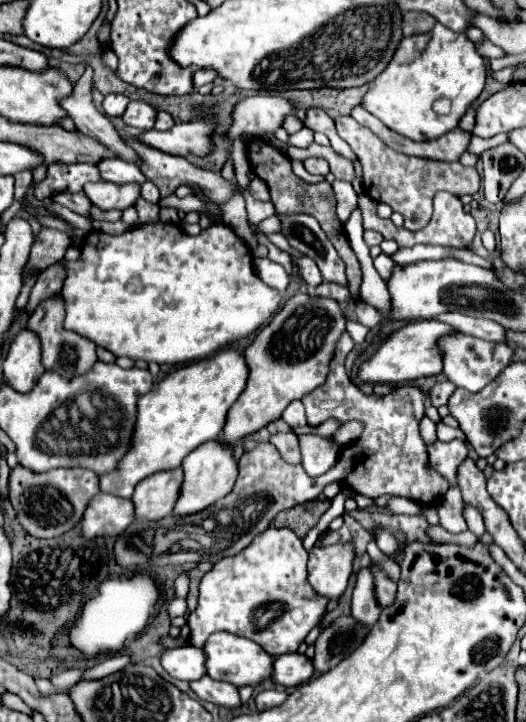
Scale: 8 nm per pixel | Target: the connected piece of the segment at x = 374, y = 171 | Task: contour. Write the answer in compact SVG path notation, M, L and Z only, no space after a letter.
M338 116L334 118L334 122L336 122L336 132L342 136L342 140L348 142L348 146L354 150L364 168L364 192L372 200L384 202L394 212L400 212L404 216L404 228L408 230L420 230L430 222L432 198L438 190L462 196L462 194L476 194L480 188L480 174L472 166L462 166L460 162L438 162L438 160L400 154L388 148L380 138L376 138L376 134L370 128L360 126L350 116Z

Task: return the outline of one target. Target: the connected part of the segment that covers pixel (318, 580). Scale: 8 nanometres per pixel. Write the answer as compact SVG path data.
M350 544L314 546L308 558L308 584L312 584L316 594L336 600L346 590L352 560L354 548Z

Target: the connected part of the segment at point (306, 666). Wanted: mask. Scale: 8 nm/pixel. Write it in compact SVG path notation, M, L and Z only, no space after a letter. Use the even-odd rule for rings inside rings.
M284 654L274 660L274 682L284 688L294 688L314 676L314 664L304 654Z

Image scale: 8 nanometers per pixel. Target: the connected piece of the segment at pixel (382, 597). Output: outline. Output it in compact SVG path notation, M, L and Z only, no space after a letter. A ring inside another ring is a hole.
M374 564L370 568L376 578L376 598L378 598L380 606L390 606L396 600L396 584L390 582Z

